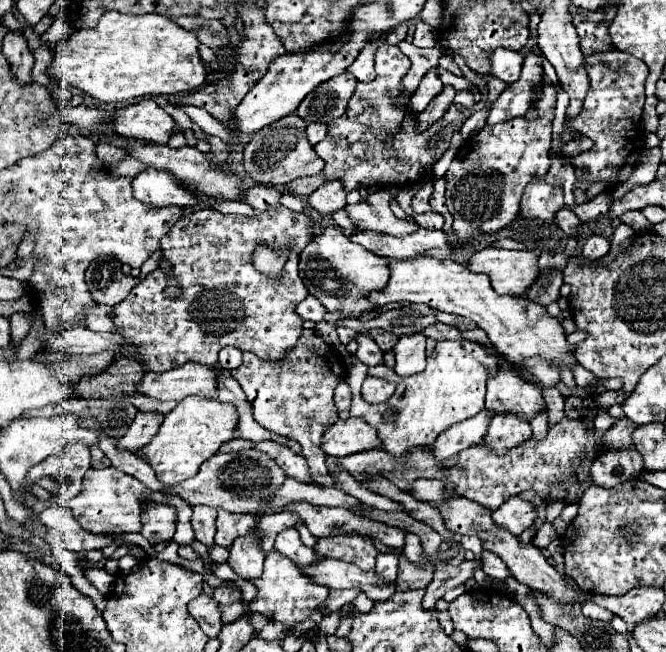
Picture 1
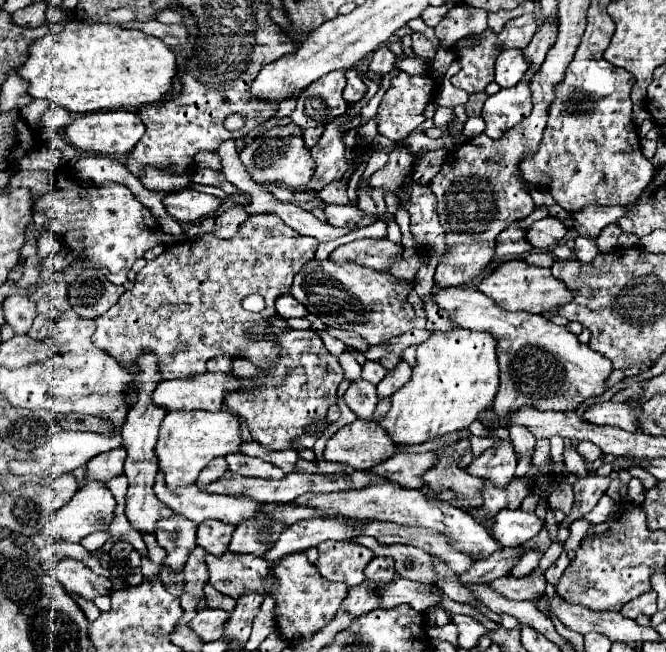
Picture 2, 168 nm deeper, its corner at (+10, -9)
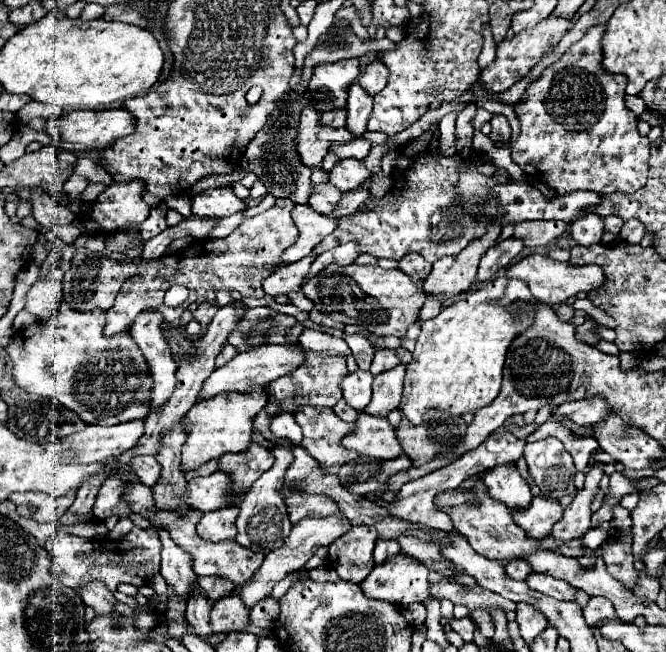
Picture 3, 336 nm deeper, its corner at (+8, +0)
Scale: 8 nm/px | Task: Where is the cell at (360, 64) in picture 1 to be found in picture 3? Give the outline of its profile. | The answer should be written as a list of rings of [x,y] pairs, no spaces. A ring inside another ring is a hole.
[[[358,83],[350,85],[350,97],[346,109],[348,109],[346,129],[352,133],[352,137],[362,137],[366,133],[368,115],[372,111],[372,97]]]

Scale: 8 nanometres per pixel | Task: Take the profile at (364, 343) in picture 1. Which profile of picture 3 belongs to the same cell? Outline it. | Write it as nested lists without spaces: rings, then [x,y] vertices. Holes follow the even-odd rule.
[[[380,349],[380,351],[376,351],[376,355],[374,355],[370,373],[372,373],[372,375],[378,375],[378,373],[384,373],[384,371],[394,369],[396,365],[400,365],[400,359],[398,359],[396,351],[392,351],[392,349]]]

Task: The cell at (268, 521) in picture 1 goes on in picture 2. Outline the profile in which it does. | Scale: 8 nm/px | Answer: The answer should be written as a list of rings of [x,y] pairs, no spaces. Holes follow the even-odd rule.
[[[300,520],[292,526],[288,526],[280,538],[274,542],[274,546],[264,554],[270,562],[282,558],[290,552],[302,552],[306,548],[318,546],[326,540],[346,540],[350,536],[362,534],[358,528],[344,526],[336,520]]]

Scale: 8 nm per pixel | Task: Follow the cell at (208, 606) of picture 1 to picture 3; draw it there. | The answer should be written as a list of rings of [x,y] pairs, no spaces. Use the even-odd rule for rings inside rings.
[[[232,593],[232,597],[222,597],[214,603],[210,625],[214,633],[244,631],[250,625],[250,609],[242,605],[238,593]]]

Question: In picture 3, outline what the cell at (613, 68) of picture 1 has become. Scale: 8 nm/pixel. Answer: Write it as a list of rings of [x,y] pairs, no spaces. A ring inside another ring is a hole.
[[[604,25],[592,27],[578,43],[574,43],[574,45],[570,47],[554,65],[546,67],[546,69],[540,73],[540,77],[538,77],[536,81],[532,81],[532,83],[526,87],[522,99],[514,105],[514,113],[516,113],[518,121],[520,121],[520,135],[518,135],[518,139],[512,143],[512,161],[514,161],[516,165],[520,165],[520,169],[522,169],[524,173],[542,177],[542,181],[548,183],[552,189],[556,189],[560,195],[564,195],[564,193],[574,193],[574,191],[578,191],[578,189],[582,189],[582,191],[594,191],[594,193],[602,193],[602,195],[610,195],[610,193],[634,193],[634,191],[638,191],[638,189],[646,183],[646,177],[648,177],[650,141],[648,141],[648,137],[642,137],[642,135],[638,133],[638,127],[636,127],[636,125],[638,125],[638,117],[636,117],[632,111],[628,111],[626,105],[624,105],[626,77],[624,77],[624,75],[612,75],[612,73],[606,73],[606,71],[602,69],[602,47],[600,47],[600,39],[602,39],[602,35],[604,35],[604,29],[606,29]]]

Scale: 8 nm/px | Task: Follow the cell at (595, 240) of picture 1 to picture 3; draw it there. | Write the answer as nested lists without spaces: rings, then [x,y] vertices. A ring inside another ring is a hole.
[[[586,213],[582,221],[574,221],[574,225],[570,225],[570,235],[578,245],[598,243],[602,233],[604,233],[604,221],[596,213]]]

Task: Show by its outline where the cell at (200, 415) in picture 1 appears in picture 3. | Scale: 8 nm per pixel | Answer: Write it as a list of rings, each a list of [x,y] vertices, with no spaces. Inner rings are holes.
[[[264,387],[250,389],[246,393],[222,393],[212,399],[198,401],[184,417],[188,425],[188,439],[182,447],[182,469],[192,471],[210,459],[218,459],[226,453],[242,453],[252,443],[252,421],[266,407],[268,393]]]

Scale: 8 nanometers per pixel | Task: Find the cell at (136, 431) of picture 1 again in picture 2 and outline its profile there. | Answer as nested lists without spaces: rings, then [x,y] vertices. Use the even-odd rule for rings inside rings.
[[[126,448],[120,450],[110,450],[108,454],[98,454],[96,458],[92,458],[92,462],[88,462],[86,466],[86,480],[80,482],[86,484],[90,480],[98,480],[98,482],[106,482],[118,474],[122,474],[124,470],[124,460],[126,460]]]

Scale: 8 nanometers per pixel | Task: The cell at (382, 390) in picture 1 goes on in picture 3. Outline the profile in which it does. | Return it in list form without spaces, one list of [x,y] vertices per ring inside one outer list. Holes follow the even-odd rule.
[[[356,369],[354,373],[348,373],[342,383],[342,393],[344,393],[344,401],[356,409],[362,411],[368,403],[370,403],[370,393],[372,393],[372,373],[370,371],[360,371]]]

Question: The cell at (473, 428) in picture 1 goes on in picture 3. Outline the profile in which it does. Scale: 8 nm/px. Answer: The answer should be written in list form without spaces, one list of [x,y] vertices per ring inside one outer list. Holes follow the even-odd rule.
[[[408,455],[390,459],[390,461],[356,457],[354,461],[348,461],[346,465],[342,465],[342,469],[336,475],[340,479],[340,485],[346,487],[350,493],[366,495],[366,493],[382,489],[390,475],[402,469],[408,469],[410,465],[412,461],[408,459]]]

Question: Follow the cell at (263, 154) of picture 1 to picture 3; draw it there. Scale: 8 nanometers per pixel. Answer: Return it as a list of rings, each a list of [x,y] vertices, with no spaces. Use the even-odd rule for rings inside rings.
[[[308,105],[300,117],[298,129],[298,153],[302,163],[308,167],[320,167],[324,155],[332,145],[348,143],[350,133],[346,129],[332,129],[320,123],[320,113],[312,105]]]

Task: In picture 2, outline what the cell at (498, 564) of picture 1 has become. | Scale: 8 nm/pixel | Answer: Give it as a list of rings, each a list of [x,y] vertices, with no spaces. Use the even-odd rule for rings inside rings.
[[[532,572],[530,576],[524,576],[524,578],[512,578],[512,576],[496,578],[488,586],[508,600],[534,600],[536,596],[544,594],[546,580],[544,580],[544,574]]]

